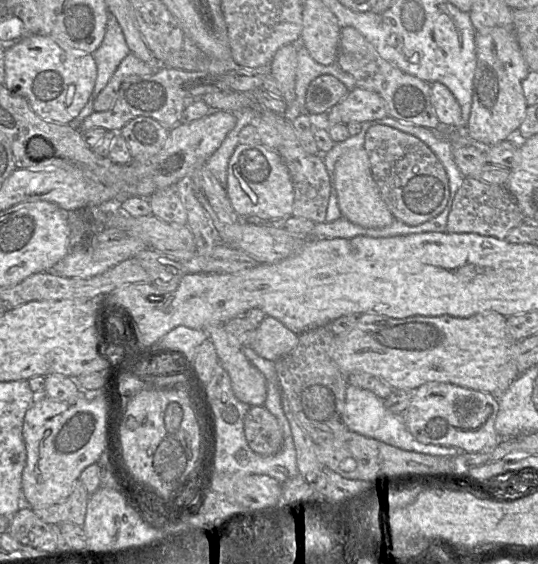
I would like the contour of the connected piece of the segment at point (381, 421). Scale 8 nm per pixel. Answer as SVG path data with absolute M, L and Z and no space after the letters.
M348 384L341 418L348 430L374 438L396 448L432 456L454 457L464 451L447 450L442 447L419 442L407 429L404 416L393 414L385 408L384 400L373 392Z

